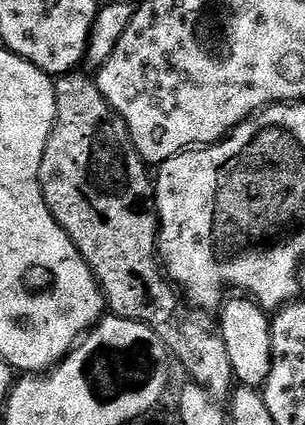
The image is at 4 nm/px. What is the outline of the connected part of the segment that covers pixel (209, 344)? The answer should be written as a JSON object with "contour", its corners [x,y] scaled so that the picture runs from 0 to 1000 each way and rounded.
{"contour":[[[226,174],[180,191],[184,202],[184,285],[170,299],[164,325],[151,334],[151,362],[138,372],[138,391],[131,393],[131,442],[144,452],[144,473],[164,494],[164,504],[197,525],[197,536],[216,541],[216,551],[243,569],[243,579],[262,593],[262,605],[289,619],[295,635],[315,649],[315,661],[328,666],[328,680],[341,685],[341,711],[351,732],[364,741],[400,748],[403,753],[456,753],[479,762],[495,762],[502,772],[531,776],[541,809],[551,812],[567,840],[580,849],[616,856],[616,875],[633,896],[692,925],[698,941],[734,946],[751,939],[754,925],[767,913],[767,887],[761,882],[761,864],[754,861],[754,833],[741,833],[741,805],[721,793],[718,779],[705,769],[679,772],[656,753],[613,753],[610,746],[590,744],[593,699],[584,694],[580,680],[557,666],[548,647],[531,638],[531,614],[518,600],[518,567],[525,560],[525,520],[502,496],[505,489],[505,424],[485,405],[489,388],[472,384],[472,374],[452,362],[452,353],[439,344],[439,334],[426,325],[426,306],[413,306],[413,287],[400,287],[400,278],[374,256],[354,252],[348,231],[334,231],[334,221],[321,212],[311,186],[289,188],[266,174]]]}

